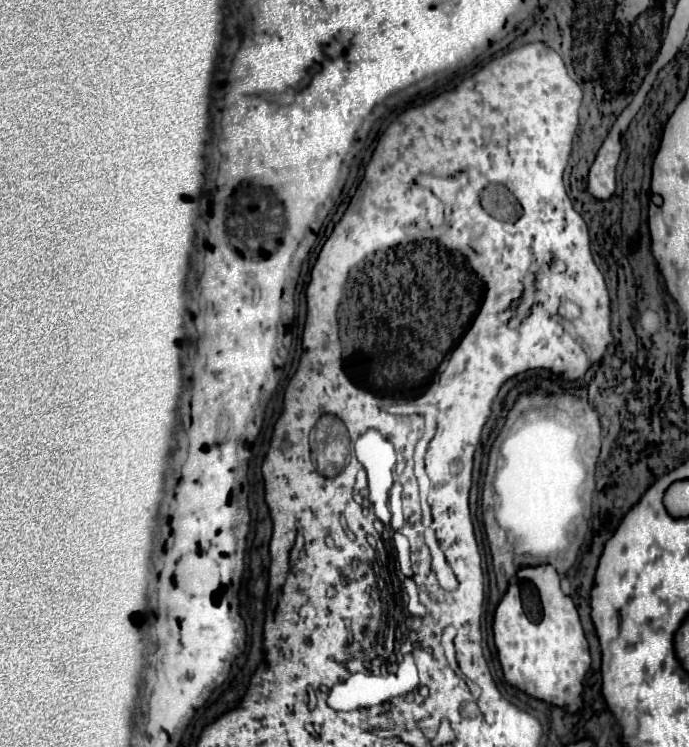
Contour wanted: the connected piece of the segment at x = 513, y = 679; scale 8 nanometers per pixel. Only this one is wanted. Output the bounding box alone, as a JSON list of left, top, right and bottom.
[493,565,591,713]

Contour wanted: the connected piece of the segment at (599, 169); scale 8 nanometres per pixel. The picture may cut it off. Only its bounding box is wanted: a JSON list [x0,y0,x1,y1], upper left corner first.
[587,107,633,199]

